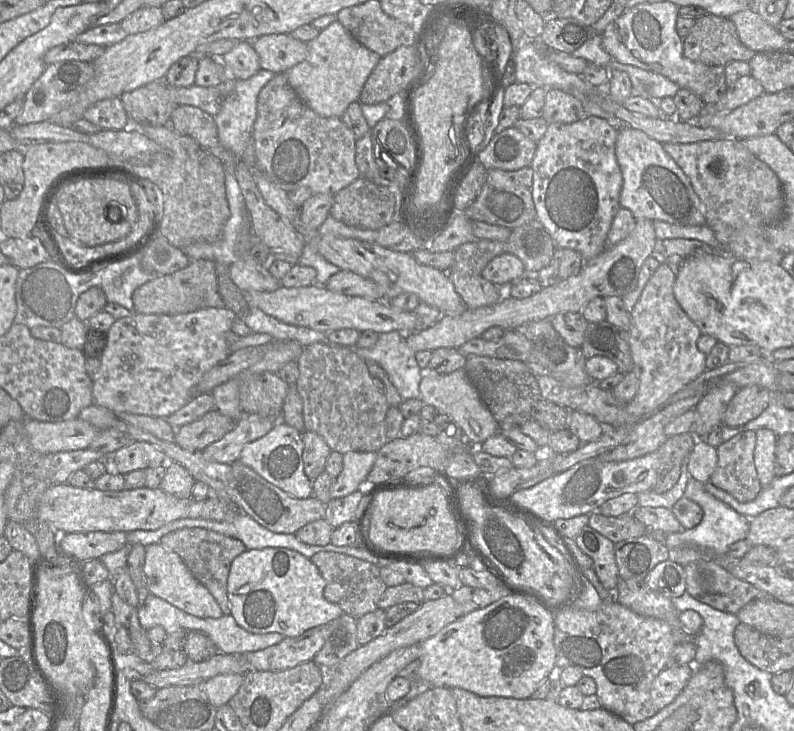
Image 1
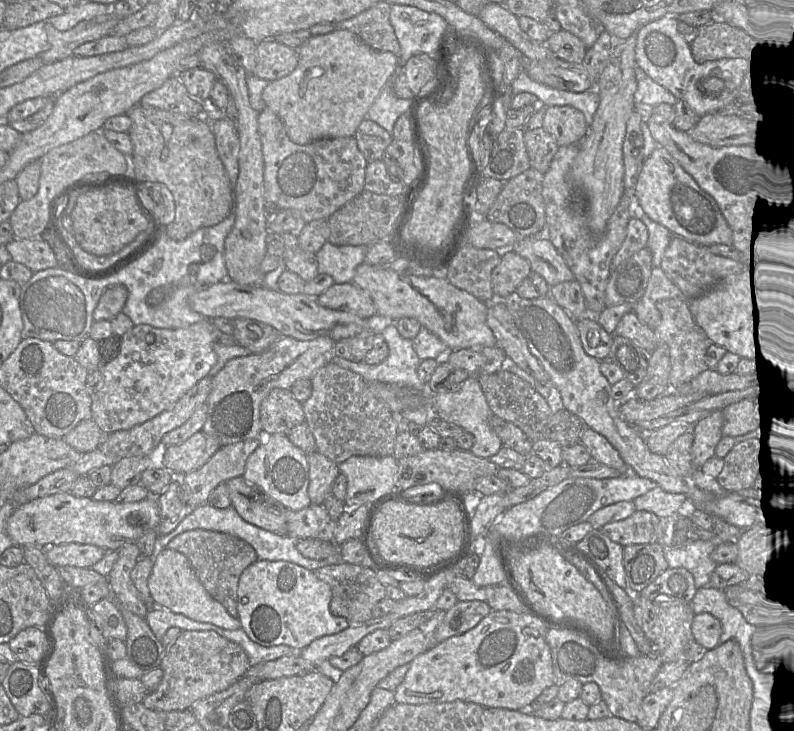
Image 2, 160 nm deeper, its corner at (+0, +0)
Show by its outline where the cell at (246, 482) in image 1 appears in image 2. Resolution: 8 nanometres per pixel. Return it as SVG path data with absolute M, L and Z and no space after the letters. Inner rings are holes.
M310 504L299 511L286 511L286 522L288 526L287 536L300 540L306 538L319 539L326 542L333 542L336 522L326 512L323 505Z

